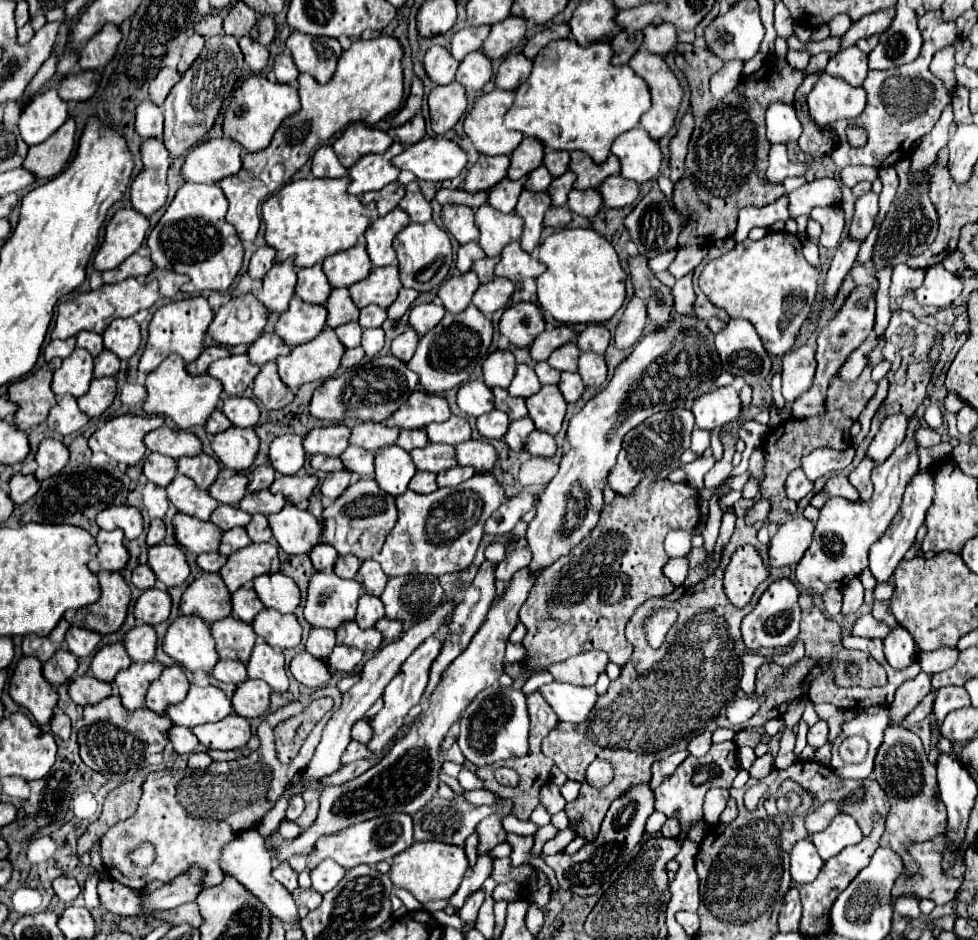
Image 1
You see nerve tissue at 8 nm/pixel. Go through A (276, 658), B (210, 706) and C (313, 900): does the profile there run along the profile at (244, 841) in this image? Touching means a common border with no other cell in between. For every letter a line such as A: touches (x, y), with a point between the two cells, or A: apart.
A: apart
B: apart
C: touches (294, 900)

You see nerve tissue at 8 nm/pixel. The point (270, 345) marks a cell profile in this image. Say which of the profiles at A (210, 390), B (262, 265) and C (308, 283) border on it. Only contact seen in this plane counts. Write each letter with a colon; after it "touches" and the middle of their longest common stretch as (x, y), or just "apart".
A: apart
B: apart
C: apart

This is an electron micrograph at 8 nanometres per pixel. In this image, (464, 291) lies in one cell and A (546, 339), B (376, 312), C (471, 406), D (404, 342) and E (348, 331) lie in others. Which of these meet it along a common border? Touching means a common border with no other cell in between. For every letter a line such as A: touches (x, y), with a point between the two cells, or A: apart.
A: apart
B: apart
C: apart
D: apart
E: apart

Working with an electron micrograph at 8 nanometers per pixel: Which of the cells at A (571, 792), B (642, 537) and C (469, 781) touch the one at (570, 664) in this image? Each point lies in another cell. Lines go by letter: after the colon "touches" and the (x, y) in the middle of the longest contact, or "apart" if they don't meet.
A: apart
B: touches (578, 654)
C: apart

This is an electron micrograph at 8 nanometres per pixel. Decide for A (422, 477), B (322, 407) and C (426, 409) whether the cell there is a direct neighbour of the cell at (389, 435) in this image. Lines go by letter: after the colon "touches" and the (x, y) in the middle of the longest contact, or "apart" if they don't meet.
A: apart
B: touches (369, 421)
C: touches (392, 426)

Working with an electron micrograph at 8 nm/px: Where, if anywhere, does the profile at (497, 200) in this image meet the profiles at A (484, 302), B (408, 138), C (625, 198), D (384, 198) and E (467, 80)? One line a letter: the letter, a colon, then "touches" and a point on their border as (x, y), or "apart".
A: apart
B: apart
C: apart
D: apart
E: apart

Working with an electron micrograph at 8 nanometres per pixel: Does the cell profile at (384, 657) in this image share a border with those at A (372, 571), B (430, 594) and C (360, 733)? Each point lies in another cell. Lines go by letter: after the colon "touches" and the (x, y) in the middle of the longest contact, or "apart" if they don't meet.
A: apart
B: touches (430, 614)
C: touches (353, 725)

